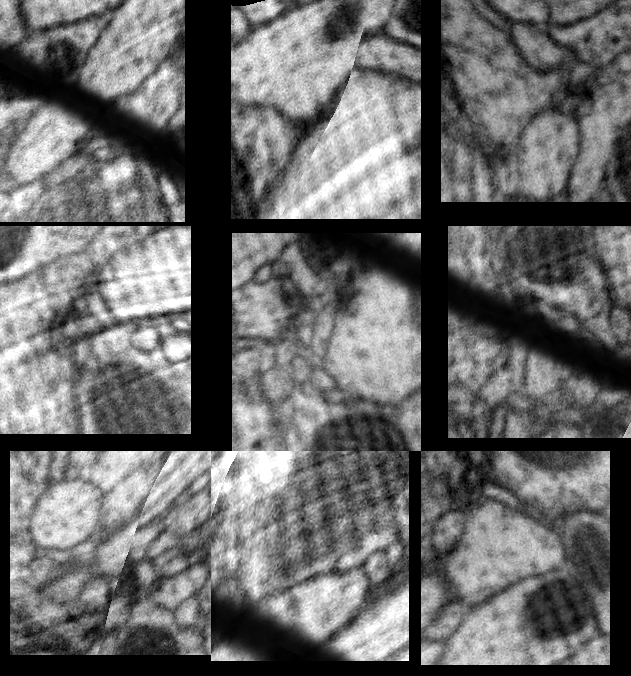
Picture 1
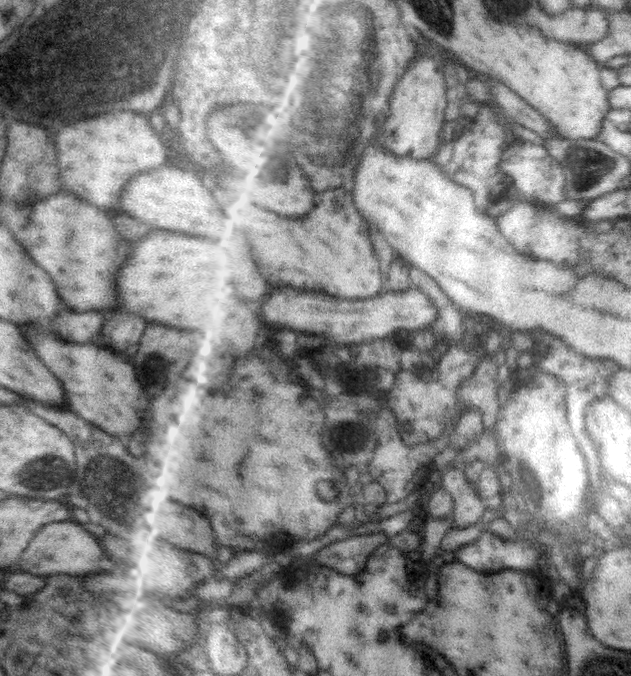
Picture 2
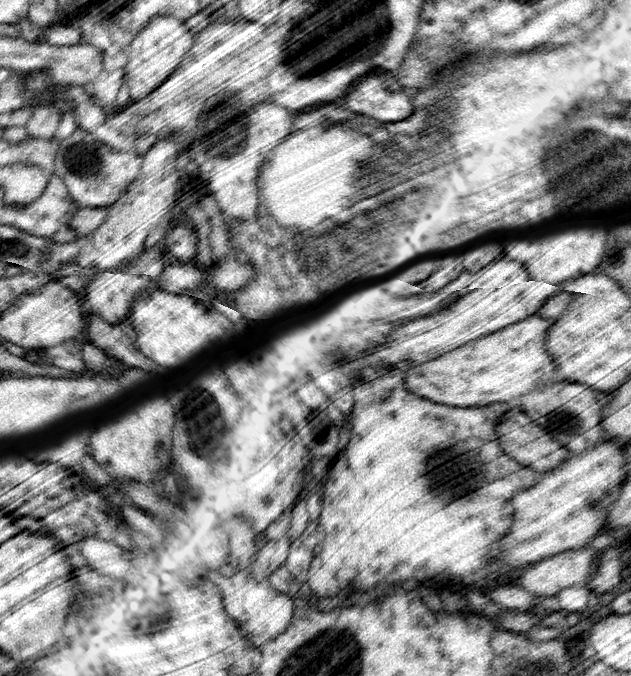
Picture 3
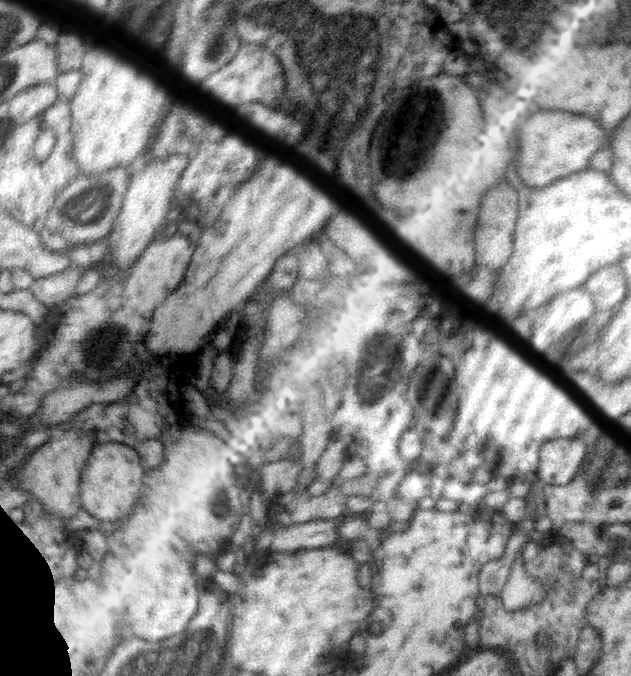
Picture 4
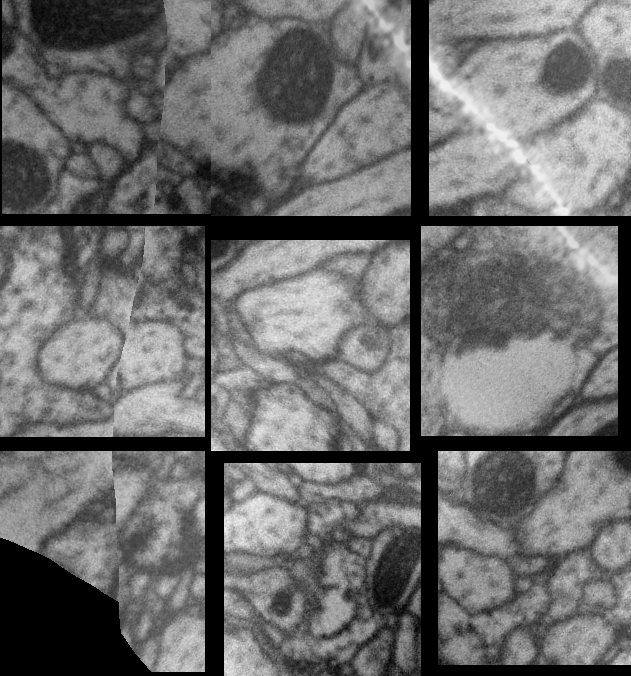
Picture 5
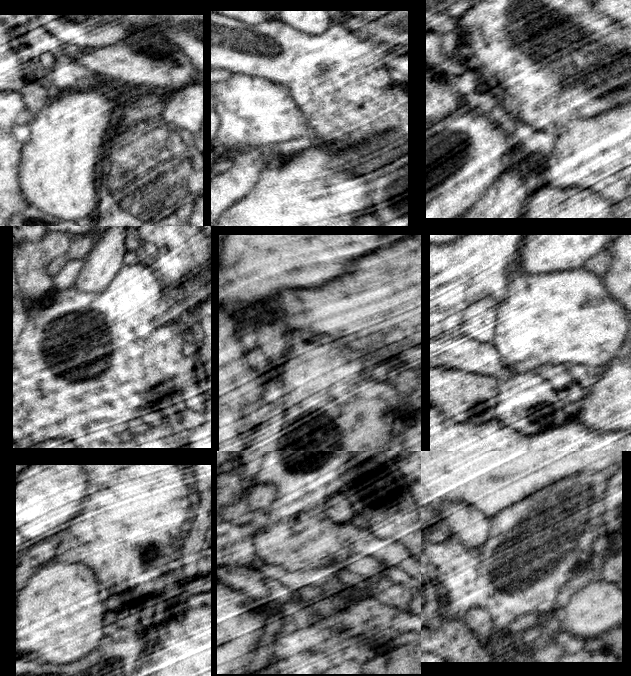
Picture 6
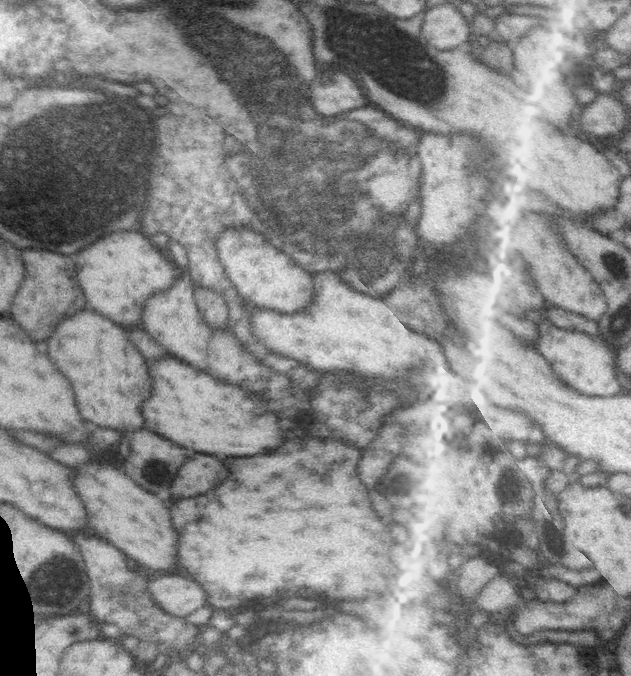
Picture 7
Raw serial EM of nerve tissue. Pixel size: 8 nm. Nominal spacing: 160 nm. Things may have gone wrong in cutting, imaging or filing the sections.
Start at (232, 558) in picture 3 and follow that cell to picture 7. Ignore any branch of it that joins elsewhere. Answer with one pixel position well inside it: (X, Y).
(477, 570)

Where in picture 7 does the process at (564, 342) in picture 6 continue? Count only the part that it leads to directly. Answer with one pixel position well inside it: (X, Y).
(192, 411)

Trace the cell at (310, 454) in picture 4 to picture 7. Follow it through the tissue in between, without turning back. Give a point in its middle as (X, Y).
(499, 595)

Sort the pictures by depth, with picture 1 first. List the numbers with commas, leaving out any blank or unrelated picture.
1, 5, 3, 7, 2, 4, 6

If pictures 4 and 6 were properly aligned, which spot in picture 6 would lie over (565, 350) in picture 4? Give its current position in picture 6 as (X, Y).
(541, 420)

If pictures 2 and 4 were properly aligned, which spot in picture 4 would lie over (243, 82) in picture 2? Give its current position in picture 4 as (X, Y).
(412, 77)

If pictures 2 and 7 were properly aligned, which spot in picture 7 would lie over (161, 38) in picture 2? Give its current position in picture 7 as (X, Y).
(134, 145)

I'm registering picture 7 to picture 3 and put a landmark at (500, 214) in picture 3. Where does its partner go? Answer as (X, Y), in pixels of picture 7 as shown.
(205, 203)

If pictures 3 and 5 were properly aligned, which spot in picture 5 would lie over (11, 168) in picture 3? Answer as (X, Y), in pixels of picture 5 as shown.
(339, 635)

